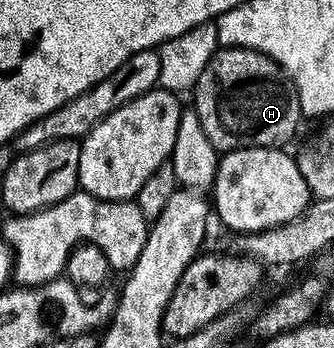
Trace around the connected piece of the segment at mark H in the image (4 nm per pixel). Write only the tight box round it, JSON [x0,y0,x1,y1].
[194,49,302,154]

